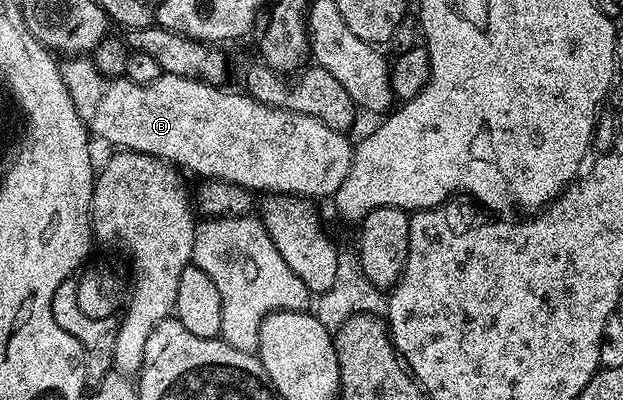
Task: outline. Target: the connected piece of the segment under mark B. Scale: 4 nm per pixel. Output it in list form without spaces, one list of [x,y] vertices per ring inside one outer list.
[[[76,55],[73,56],[71,59],[65,60],[68,61],[64,64],[59,66],[60,68],[60,75],[64,80],[66,87],[70,93],[70,99],[74,101],[74,107],[78,111],[78,115],[83,119],[85,127],[87,127],[89,134],[93,138],[101,137],[102,140],[105,141],[108,145],[116,145],[112,146],[115,147],[117,150],[120,151],[131,151],[134,153],[149,153],[152,157],[159,157],[162,161],[167,161],[171,163],[173,166],[181,167],[180,165],[185,165],[186,168],[189,169],[192,173],[197,173],[197,178],[200,179],[215,179],[218,181],[229,181],[230,183],[234,183],[235,185],[241,185],[243,189],[247,189],[249,191],[257,191],[256,189],[268,189],[264,191],[269,191],[271,194],[273,193],[291,193],[297,197],[302,197],[305,199],[317,199],[316,197],[328,197],[331,198],[335,193],[338,191],[338,187],[342,187],[342,179],[346,179],[346,175],[350,171],[350,167],[352,166],[352,155],[354,152],[354,145],[353,142],[348,142],[343,132],[338,129],[331,129],[330,127],[326,127],[326,123],[322,123],[318,119],[314,119],[310,115],[302,115],[301,113],[295,113],[294,111],[290,111],[289,109],[279,109],[278,107],[270,107],[266,103],[258,103],[254,98],[248,96],[247,92],[239,91],[240,93],[231,93],[228,89],[220,89],[224,88],[221,87],[219,84],[216,83],[209,83],[207,81],[197,81],[195,77],[183,77],[182,75],[170,75],[169,73],[161,73],[158,79],[154,79],[154,83],[146,83],[143,85],[142,83],[134,83],[133,81],[128,80],[127,77],[107,77],[106,75],[102,75],[96,69],[96,65],[89,59],[87,56],[84,55]]]

